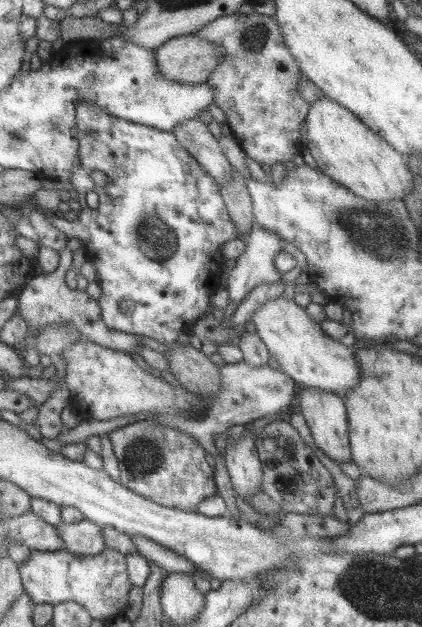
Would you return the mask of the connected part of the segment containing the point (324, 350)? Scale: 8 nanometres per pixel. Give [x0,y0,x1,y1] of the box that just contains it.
[251,296,359,400]

